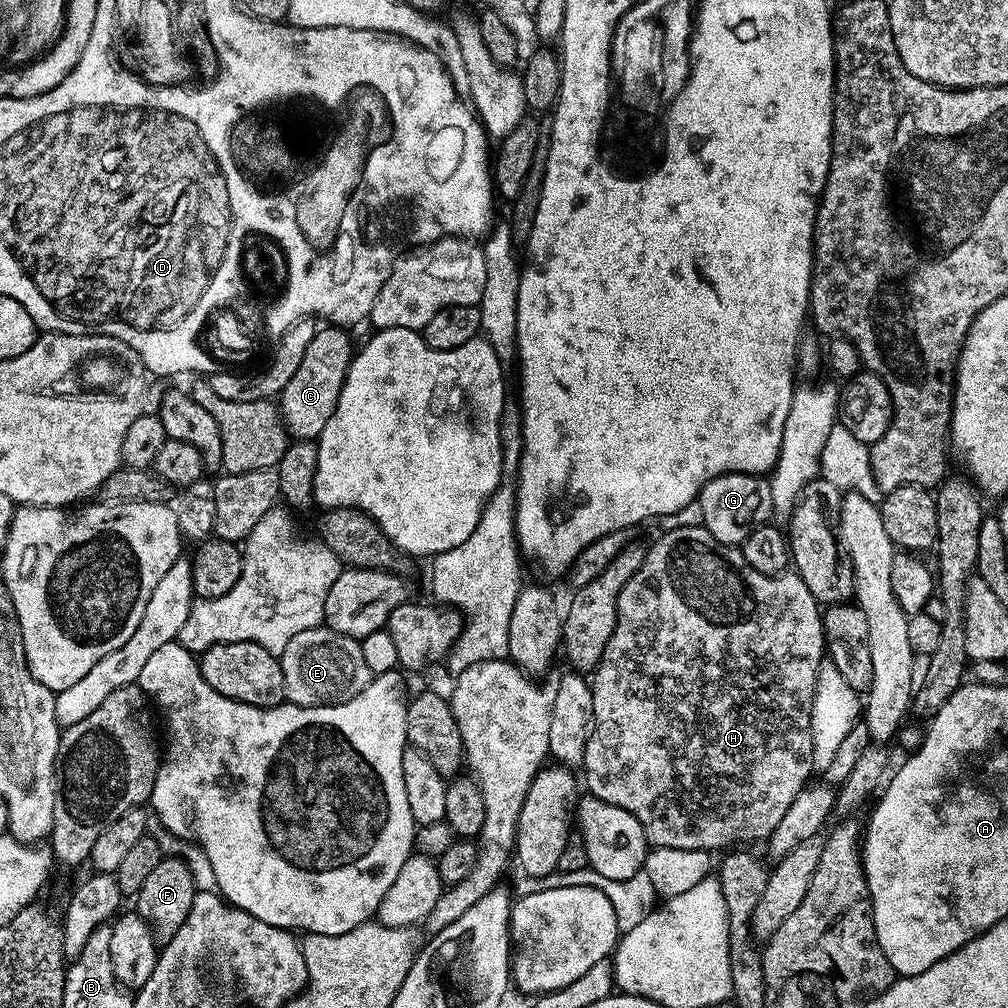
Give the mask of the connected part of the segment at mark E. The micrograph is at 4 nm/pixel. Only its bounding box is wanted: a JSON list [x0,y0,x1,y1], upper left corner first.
[278,626,373,708]

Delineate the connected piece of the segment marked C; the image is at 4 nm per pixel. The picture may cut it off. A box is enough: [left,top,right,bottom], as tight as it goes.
[278,326,354,441]

